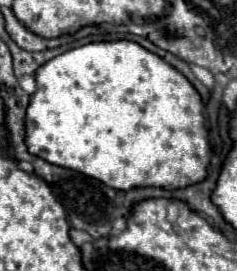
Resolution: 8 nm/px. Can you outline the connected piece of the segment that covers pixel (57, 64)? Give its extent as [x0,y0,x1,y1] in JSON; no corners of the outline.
[26,42,212,190]

